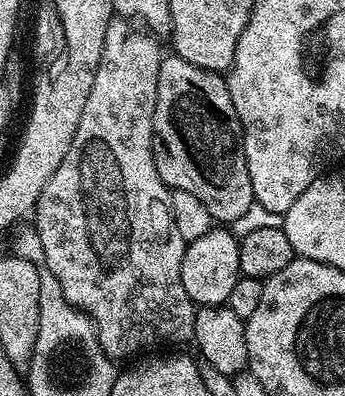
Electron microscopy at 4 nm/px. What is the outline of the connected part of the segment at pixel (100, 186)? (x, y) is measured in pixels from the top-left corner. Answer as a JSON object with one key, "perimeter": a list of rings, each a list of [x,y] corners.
{"perimeter":[[[113,16],[108,23],[108,31],[104,31],[104,51],[100,55],[98,65],[94,68],[94,82],[92,83],[92,91],[88,91],[88,99],[84,103],[84,115],[80,115],[80,123],[76,127],[76,135],[72,139],[72,147],[68,147],[68,155],[64,155],[64,163],[60,163],[60,167],[56,167],[56,175],[52,175],[52,179],[48,179],[48,183],[44,187],[44,191],[40,195],[38,205],[34,208],[32,214],[33,228],[38,230],[40,235],[40,247],[44,247],[44,259],[46,260],[46,268],[52,271],[52,275],[56,275],[56,279],[60,279],[60,287],[64,291],[64,295],[68,299],[68,303],[72,303],[79,309],[81,313],[87,313],[94,328],[98,331],[98,342],[103,351],[111,359],[119,359],[118,357],[130,357],[133,353],[141,354],[143,351],[150,351],[153,345],[174,345],[170,347],[182,347],[182,344],[193,342],[194,339],[194,315],[196,306],[192,298],[188,295],[188,291],[184,291],[184,283],[180,283],[180,263],[184,259],[184,251],[188,242],[180,239],[180,231],[176,231],[176,223],[172,219],[172,211],[170,210],[170,190],[160,179],[160,175],[156,171],[156,163],[154,162],[154,112],[156,111],[156,83],[160,75],[160,63],[164,56],[164,50],[158,46],[159,38],[151,33],[149,29],[143,27],[139,22],[129,18]]]}

